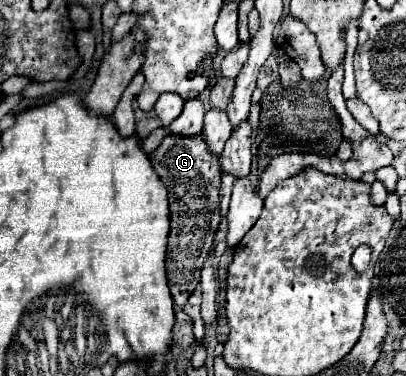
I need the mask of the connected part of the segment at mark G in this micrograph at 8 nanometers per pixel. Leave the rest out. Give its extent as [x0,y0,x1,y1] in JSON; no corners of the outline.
[149,135,221,307]

